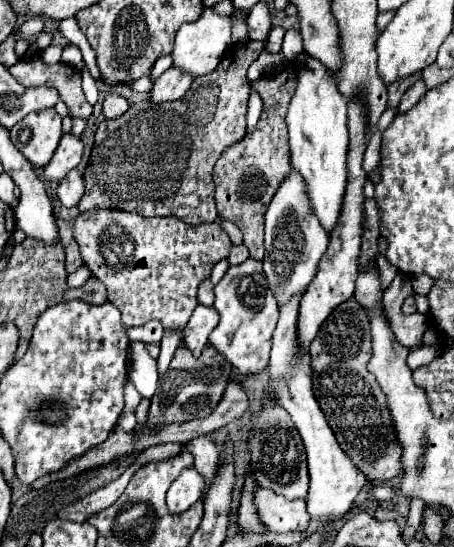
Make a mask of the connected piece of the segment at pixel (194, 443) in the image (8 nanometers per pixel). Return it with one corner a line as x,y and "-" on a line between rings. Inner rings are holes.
201,436
201,438
195,438
189,442
189,452
195,456
197,472
201,472
201,476
205,480
205,490
203,490
203,496
205,496
205,492
209,490
209,484
213,484
213,480
217,476
217,468
219,468
217,448
209,438

